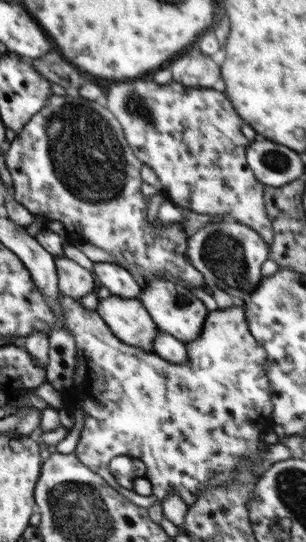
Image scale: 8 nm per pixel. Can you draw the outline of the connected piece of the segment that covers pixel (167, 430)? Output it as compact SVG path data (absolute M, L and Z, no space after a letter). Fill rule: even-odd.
M59 292L57 301L63 311L61 323L73 333L77 345L75 380L70 389L63 391L64 409L72 414L75 408L80 408L85 419L74 454L123 497L143 508L162 503L169 495L179 495L188 506L193 505L201 491L223 487L225 483L229 485L243 467L243 461L261 451L261 435L274 429L274 405L269 376L263 366L267 354L247 325L245 302L239 301L233 307L208 312L199 337L185 344L189 355L187 360L173 363L155 352L145 352L117 339L99 313L87 310L80 300ZM119 455L140 459L146 465L145 477L151 483L151 495L140 495L117 483L109 464L113 457Z

